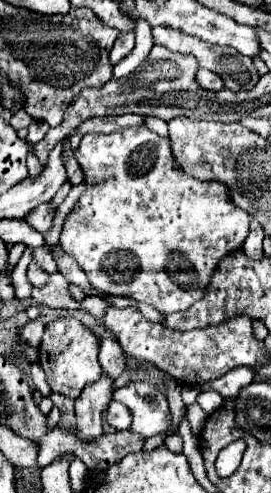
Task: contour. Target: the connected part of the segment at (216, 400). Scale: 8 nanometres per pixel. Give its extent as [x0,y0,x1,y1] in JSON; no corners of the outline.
[197,391,223,415]

